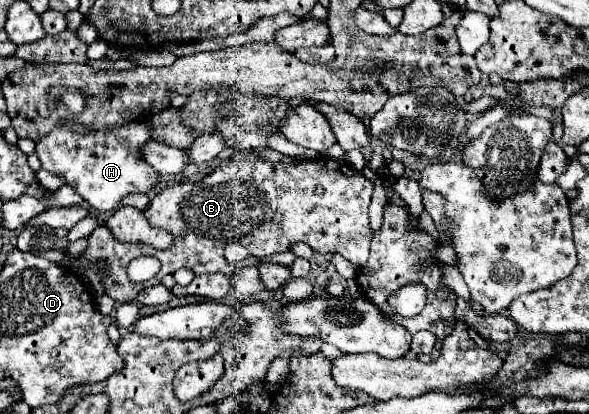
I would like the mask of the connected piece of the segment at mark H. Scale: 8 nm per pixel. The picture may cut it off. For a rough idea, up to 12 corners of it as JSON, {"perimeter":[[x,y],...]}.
{"perimeter":[[140,121],[96,133],[58,123],[42,169],[90,207],[118,209],[160,175],[138,157]]}

